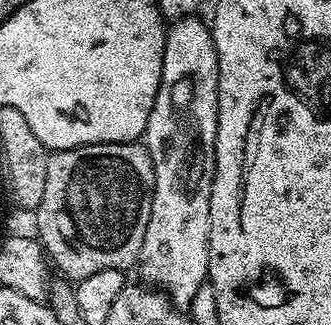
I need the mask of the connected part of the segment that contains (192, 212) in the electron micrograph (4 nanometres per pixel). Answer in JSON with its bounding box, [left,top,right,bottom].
[137,16,219,308]

